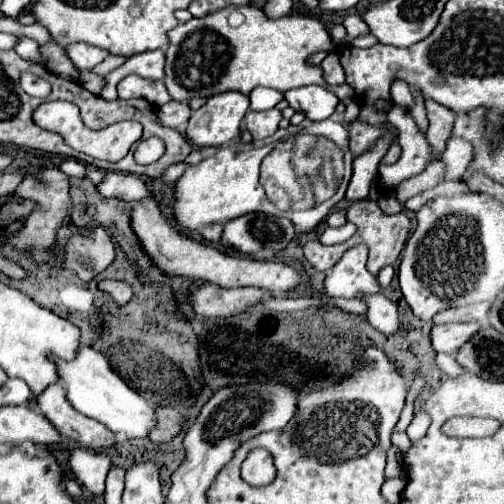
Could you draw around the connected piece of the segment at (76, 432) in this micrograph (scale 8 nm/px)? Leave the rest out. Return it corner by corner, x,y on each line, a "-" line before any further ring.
60,382
48,386
38,396
38,406
62,436
82,444
84,448
102,450
112,448
116,444
116,436
108,428
104,428
104,424
74,410

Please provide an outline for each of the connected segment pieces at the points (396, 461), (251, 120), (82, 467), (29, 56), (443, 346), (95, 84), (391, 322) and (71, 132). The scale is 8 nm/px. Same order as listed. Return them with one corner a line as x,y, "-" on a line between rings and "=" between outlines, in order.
396,446
388,450
388,464
386,464
386,478
398,478
402,472
402,454
=
270,108
264,112
252,110
246,114
246,128
254,140
262,140
278,130
280,120
282,120
282,112
278,108
=
74,450
70,454
70,468
76,478
94,494
104,494
104,480
110,470
110,458
92,450
=
20,38
18,46
16,46
16,52
18,52
18,56
22,56
24,60
30,60
32,64
36,62
38,66
44,66
44,60
42,60
42,54
40,54
40,46
34,40
=
478,322
434,326
432,328
432,346
434,346
436,352
456,354
480,330
482,330
482,326
=
82,72
78,80
80,80
80,84
82,84
86,90
92,90
92,94
100,94
100,90
102,90
102,84
104,84
102,76
98,76
98,74
92,74
92,72
=
360,294
358,296
362,302
366,302
368,306
368,320
370,324
384,332
384,334
392,334
398,330
398,312
396,312
396,306
394,302
390,302
386,296
382,294
=
42,102
34,114
32,114
32,120
44,128
44,130
50,130
50,132
60,132
60,136
64,136
64,140
68,140
68,144
78,150
78,152
84,152
84,154
90,154
92,158
100,158
100,160
108,160
108,162
118,162
122,160
130,146
134,142
140,140
142,136
142,126
140,122
136,120
130,120
130,122
116,122
104,130
90,130
90,128
84,128
84,124
80,124
80,112
76,108
76,104
72,102

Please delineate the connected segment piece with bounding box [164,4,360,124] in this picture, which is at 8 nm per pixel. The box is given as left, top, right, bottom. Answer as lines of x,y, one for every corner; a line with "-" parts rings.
252,4
226,6
218,12
210,12
202,18
192,18
184,24
178,24
168,32
168,38
170,46
166,50
164,84
170,96
176,100
188,102
192,96
208,98
226,90
238,90
248,96
256,86
288,92
292,88
320,84
332,90
346,106
344,124
350,124
360,114
360,104
354,98
354,88
350,84
326,84
322,68
308,62
308,56
314,52
336,48
326,26
316,18
296,14
268,18
262,8

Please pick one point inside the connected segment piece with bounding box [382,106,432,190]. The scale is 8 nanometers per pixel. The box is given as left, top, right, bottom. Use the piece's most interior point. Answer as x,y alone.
416,154

